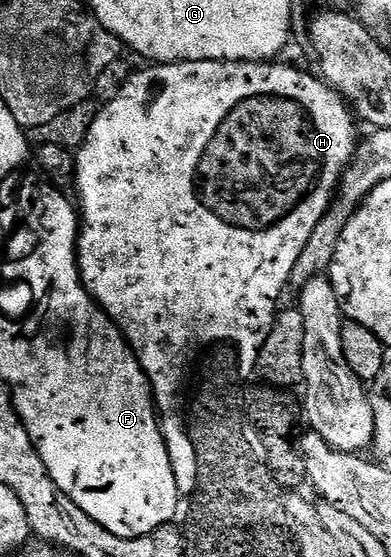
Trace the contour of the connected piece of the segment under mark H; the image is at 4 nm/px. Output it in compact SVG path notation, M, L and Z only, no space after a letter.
M186 61L185 63L162 63L159 65L148 65L145 71L129 74L126 85L122 85L122 93L118 93L118 97L114 97L114 101L103 104L97 110L94 117L94 125L90 125L90 133L86 133L86 141L75 152L76 156L76 185L75 194L80 194L80 203L78 199L78 211L82 216L82 226L78 231L78 262L80 264L80 280L83 281L84 287L92 294L96 304L100 306L104 312L110 316L116 323L117 329L127 339L129 347L136 355L136 360L142 365L142 369L146 373L148 383L152 386L152 397L154 406L158 412L160 421L160 432L166 441L166 449L170 453L170 469L174 469L174 485L178 485L178 493L182 497L188 497L200 487L200 455L194 453L194 445L192 439L188 435L186 426L186 415L182 410L180 412L180 390L184 387L184 378L188 375L188 366L192 363L192 358L199 353L200 347L204 347L207 343L216 343L219 339L229 339L232 343L240 346L238 350L238 362L245 372L255 372L256 362L258 361L258 353L262 349L262 345L266 341L266 337L270 333L270 329L274 325L278 314L278 306L276 302L280 299L280 294L284 291L284 286L289 286L292 278L292 270L294 269L294 261L298 261L298 256L302 254L302 248L306 245L306 241L310 241L310 233L314 233L314 225L318 225L318 221L322 221L322 217L328 211L329 205L332 203L332 196L336 193L336 187L340 183L340 178L345 167L352 162L352 156L355 155L358 146L358 134L356 135L356 123L354 112L351 107L345 103L344 98L333 91L323 78L311 75L308 71L299 71L296 67L287 67L281 61L261 61L258 63L239 63L238 61Z

